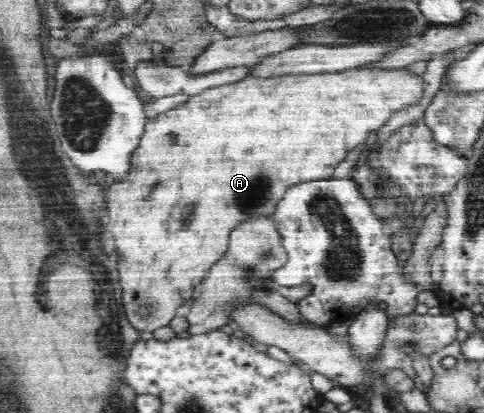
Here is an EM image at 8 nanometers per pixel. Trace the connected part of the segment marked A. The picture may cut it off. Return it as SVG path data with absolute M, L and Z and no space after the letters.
M359 67L344 70L343 72L329 72L329 74L288 74L281 76L270 76L269 78L247 77L235 83L228 83L204 90L202 94L189 98L168 112L149 121L146 125L144 135L140 138L139 146L132 154L132 166L124 179L115 182L105 190L107 210L109 210L109 226L107 232L113 236L115 246L121 254L119 264L119 276L123 286L123 304L129 322L138 331L153 332L158 328L167 326L176 315L179 306L188 304L187 298L193 298L193 288L201 284L201 278L207 274L207 270L221 260L221 256L227 252L229 246L229 232L242 224L241 220L247 221L251 217L272 217L278 202L285 196L290 186L299 184L303 180L321 180L321 176L331 176L335 162L343 162L345 156L361 146L367 136L381 128L395 112L403 111L404 108L419 104L423 98L425 84L423 77L405 68L380 69Z

